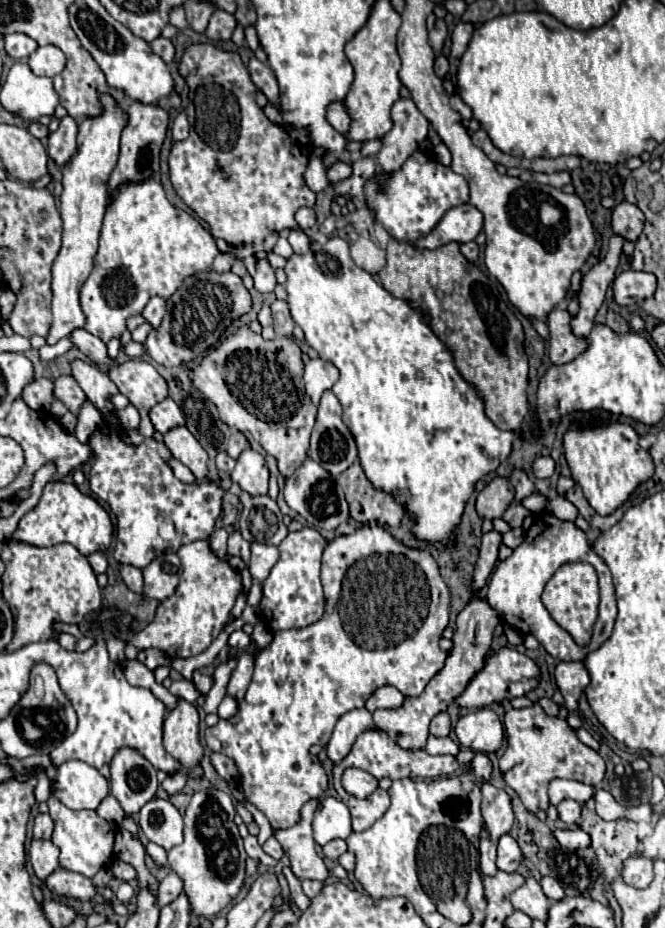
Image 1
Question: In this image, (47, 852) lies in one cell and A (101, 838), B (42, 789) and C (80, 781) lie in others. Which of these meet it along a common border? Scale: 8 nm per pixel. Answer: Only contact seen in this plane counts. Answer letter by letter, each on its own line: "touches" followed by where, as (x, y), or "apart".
A: touches (58, 851)
B: apart
C: apart

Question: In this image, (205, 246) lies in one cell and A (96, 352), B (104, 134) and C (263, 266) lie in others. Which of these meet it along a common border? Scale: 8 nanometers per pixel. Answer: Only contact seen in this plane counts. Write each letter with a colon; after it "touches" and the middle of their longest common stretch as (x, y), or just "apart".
A: touches (95, 335)
B: touches (94, 254)
C: apart

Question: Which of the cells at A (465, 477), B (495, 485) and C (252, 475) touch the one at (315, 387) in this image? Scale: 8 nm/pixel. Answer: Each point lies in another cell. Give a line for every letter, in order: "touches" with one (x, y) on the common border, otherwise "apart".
A: touches (335, 366)
B: apart
C: apart

